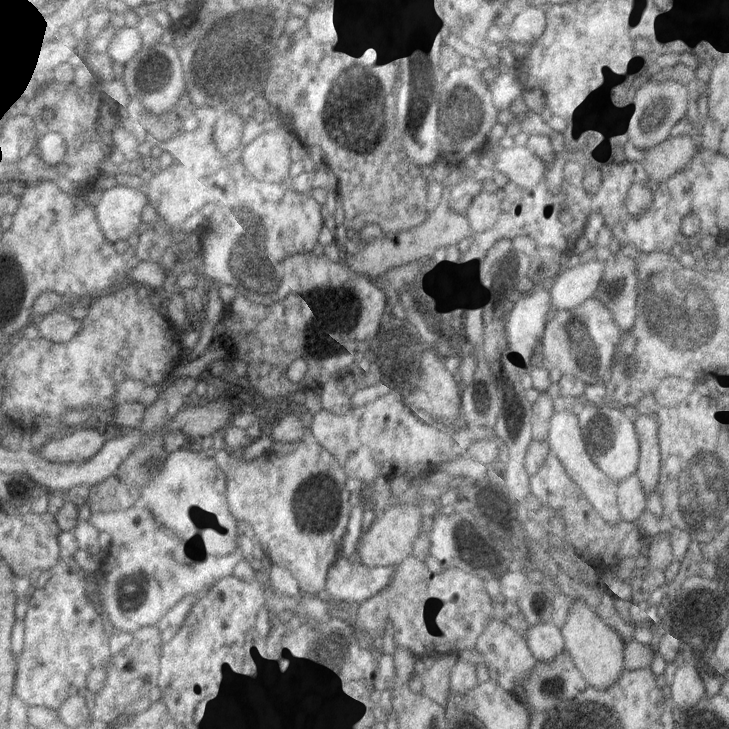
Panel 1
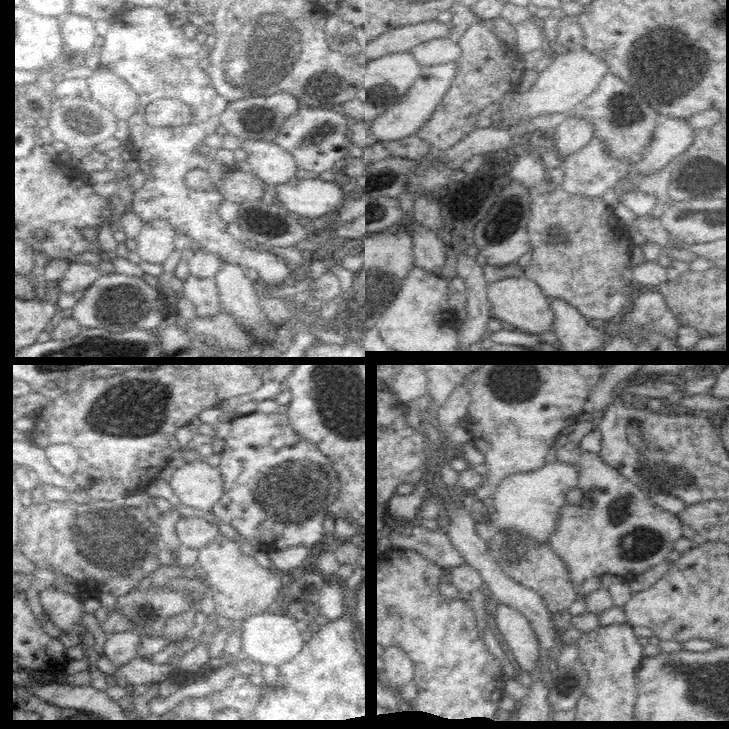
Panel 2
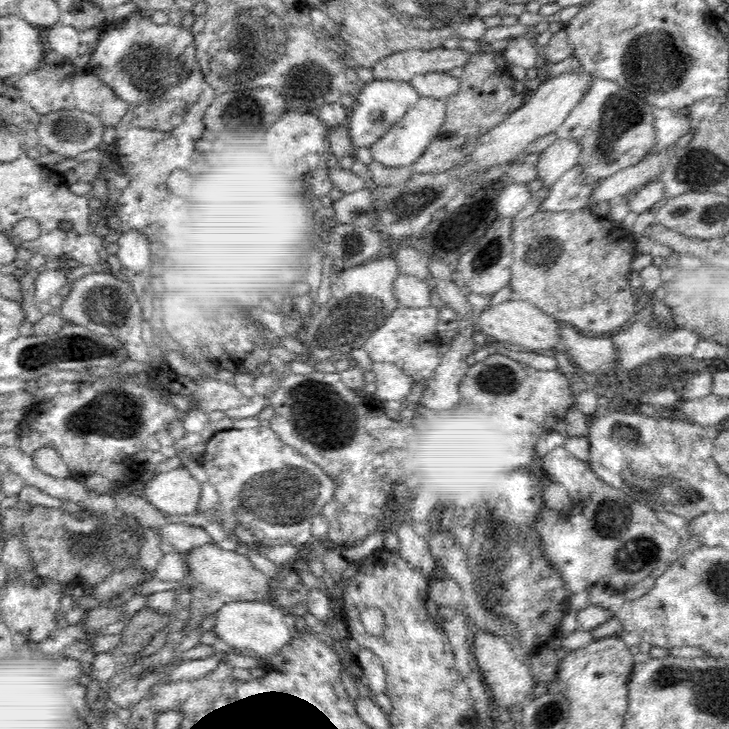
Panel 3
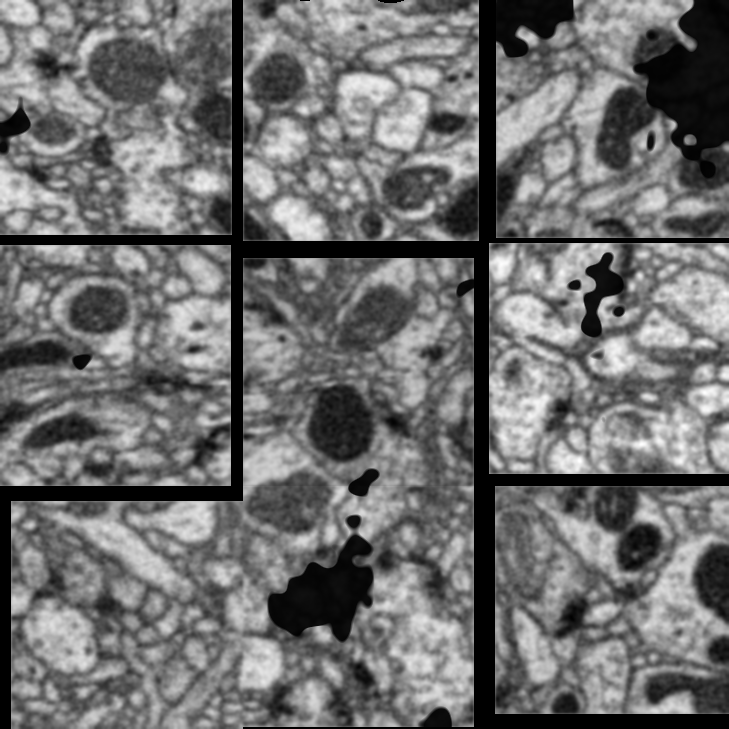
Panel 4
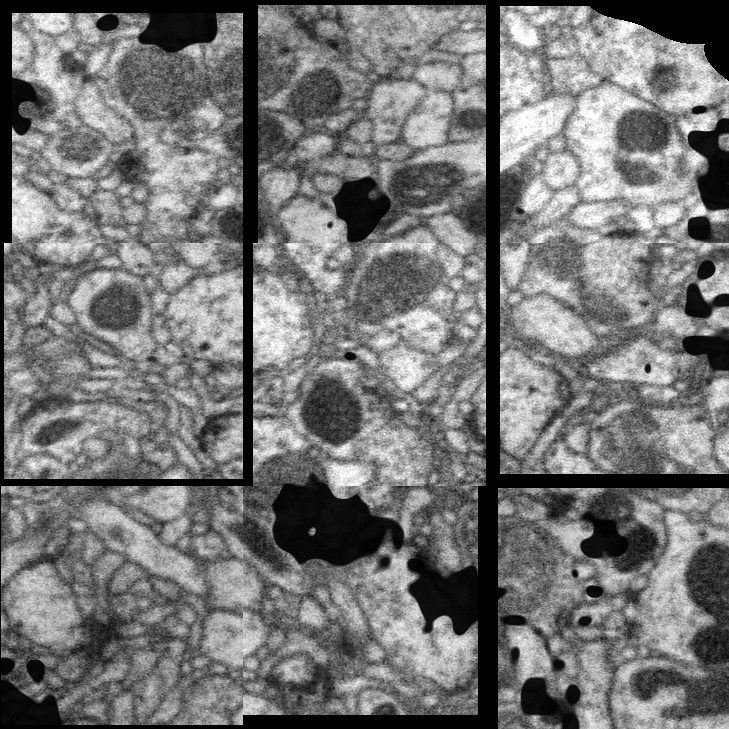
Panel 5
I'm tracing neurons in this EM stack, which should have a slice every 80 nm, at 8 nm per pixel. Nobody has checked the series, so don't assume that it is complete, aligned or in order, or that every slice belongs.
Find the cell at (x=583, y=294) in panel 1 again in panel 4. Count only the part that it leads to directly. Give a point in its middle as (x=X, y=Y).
(x=257, y=180)

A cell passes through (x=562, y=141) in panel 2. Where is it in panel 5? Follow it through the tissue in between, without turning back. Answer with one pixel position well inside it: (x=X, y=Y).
(x=562, y=168)

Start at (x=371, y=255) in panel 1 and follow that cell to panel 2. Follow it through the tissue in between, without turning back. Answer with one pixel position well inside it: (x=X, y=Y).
(x=236, y=296)

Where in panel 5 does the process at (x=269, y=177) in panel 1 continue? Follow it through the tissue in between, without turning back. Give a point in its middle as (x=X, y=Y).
(x=169, y=499)

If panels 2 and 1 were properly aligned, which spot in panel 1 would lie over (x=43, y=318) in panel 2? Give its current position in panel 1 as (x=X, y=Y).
(x=467, y=35)

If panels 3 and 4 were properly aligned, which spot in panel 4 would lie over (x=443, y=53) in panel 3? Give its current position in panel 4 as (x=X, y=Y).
(x=430, y=41)

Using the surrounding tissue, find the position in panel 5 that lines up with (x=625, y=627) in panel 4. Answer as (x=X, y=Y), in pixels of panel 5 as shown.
(x=620, y=625)

